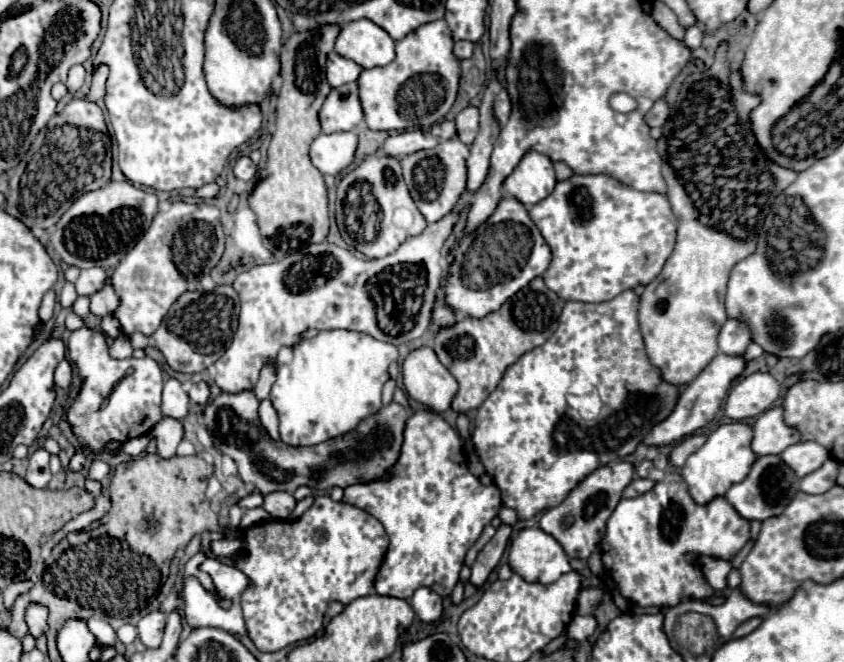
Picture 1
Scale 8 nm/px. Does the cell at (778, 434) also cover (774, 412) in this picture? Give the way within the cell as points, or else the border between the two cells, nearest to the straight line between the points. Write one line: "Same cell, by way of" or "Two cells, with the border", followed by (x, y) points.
Same cell, by way of (777, 423)

